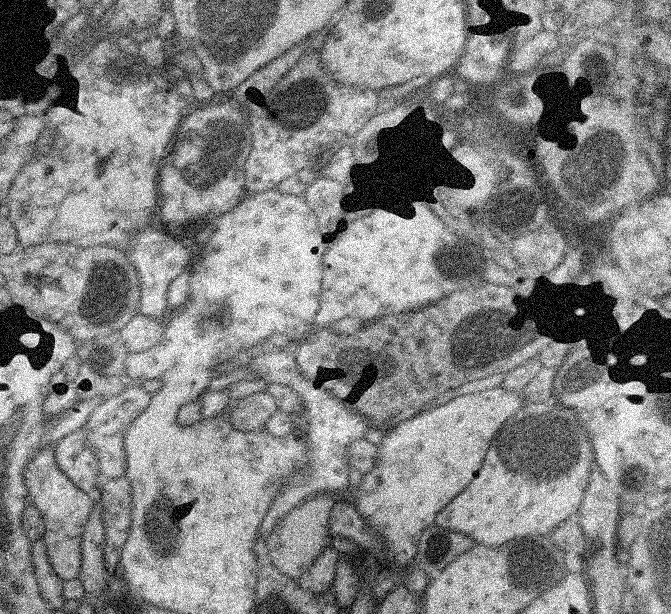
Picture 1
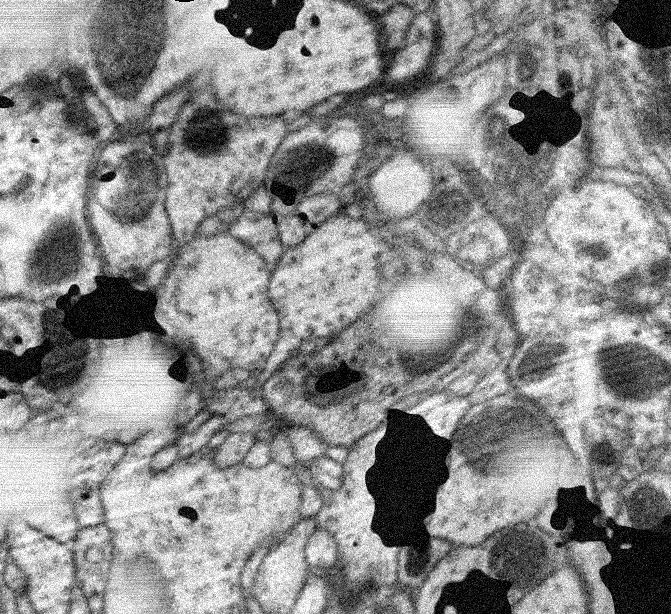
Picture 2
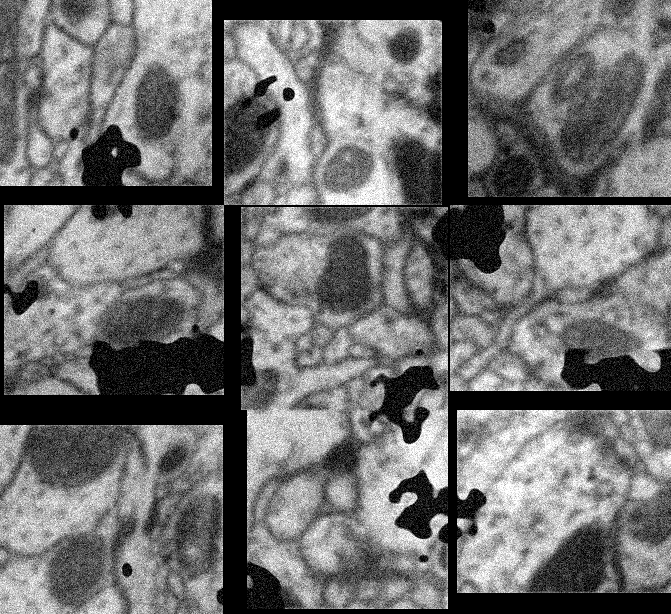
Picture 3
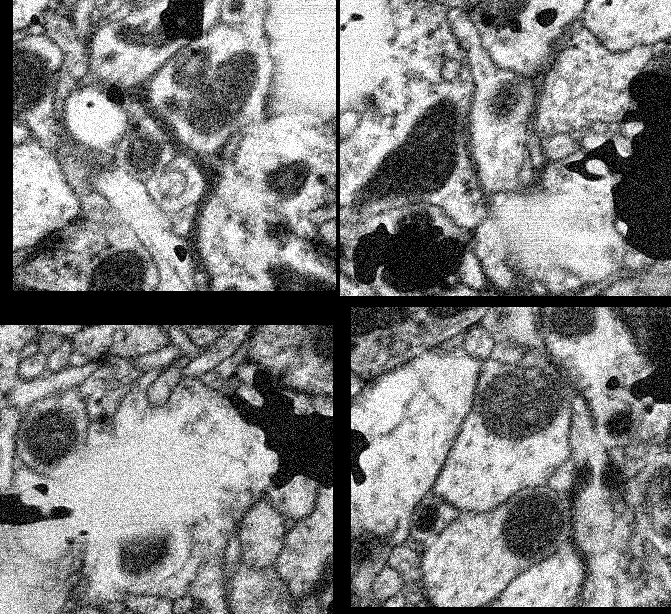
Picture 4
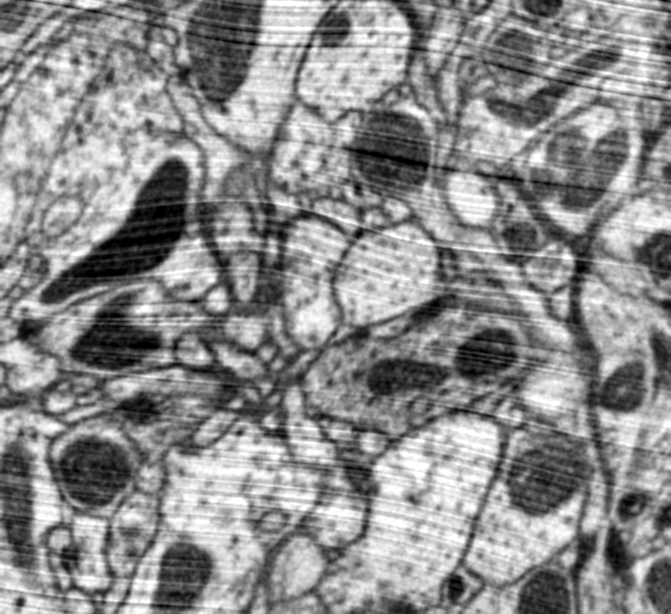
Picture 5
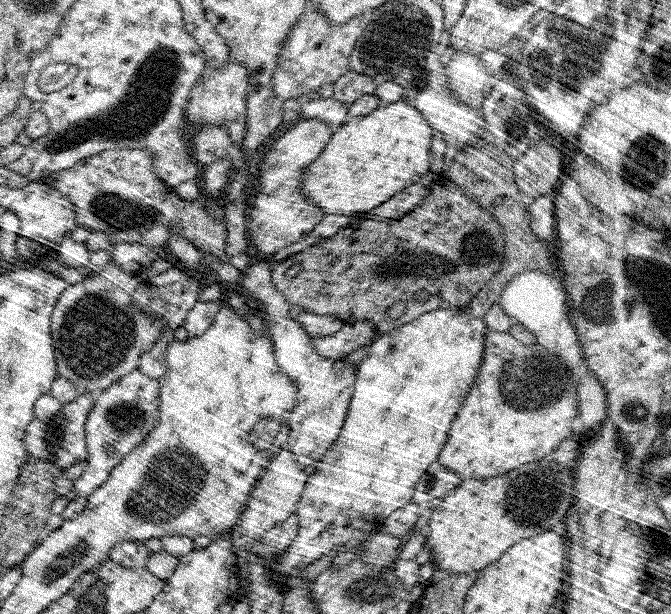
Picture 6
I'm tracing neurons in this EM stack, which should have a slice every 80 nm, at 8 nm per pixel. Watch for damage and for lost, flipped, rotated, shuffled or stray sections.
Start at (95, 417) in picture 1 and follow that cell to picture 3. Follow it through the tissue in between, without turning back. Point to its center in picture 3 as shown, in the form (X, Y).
(366, 396)

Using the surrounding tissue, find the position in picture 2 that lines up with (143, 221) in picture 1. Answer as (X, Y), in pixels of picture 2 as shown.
(83, 266)

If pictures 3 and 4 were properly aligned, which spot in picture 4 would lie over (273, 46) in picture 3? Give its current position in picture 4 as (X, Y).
(149, 199)

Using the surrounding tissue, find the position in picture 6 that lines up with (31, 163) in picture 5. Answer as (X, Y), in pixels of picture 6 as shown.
(22, 32)

